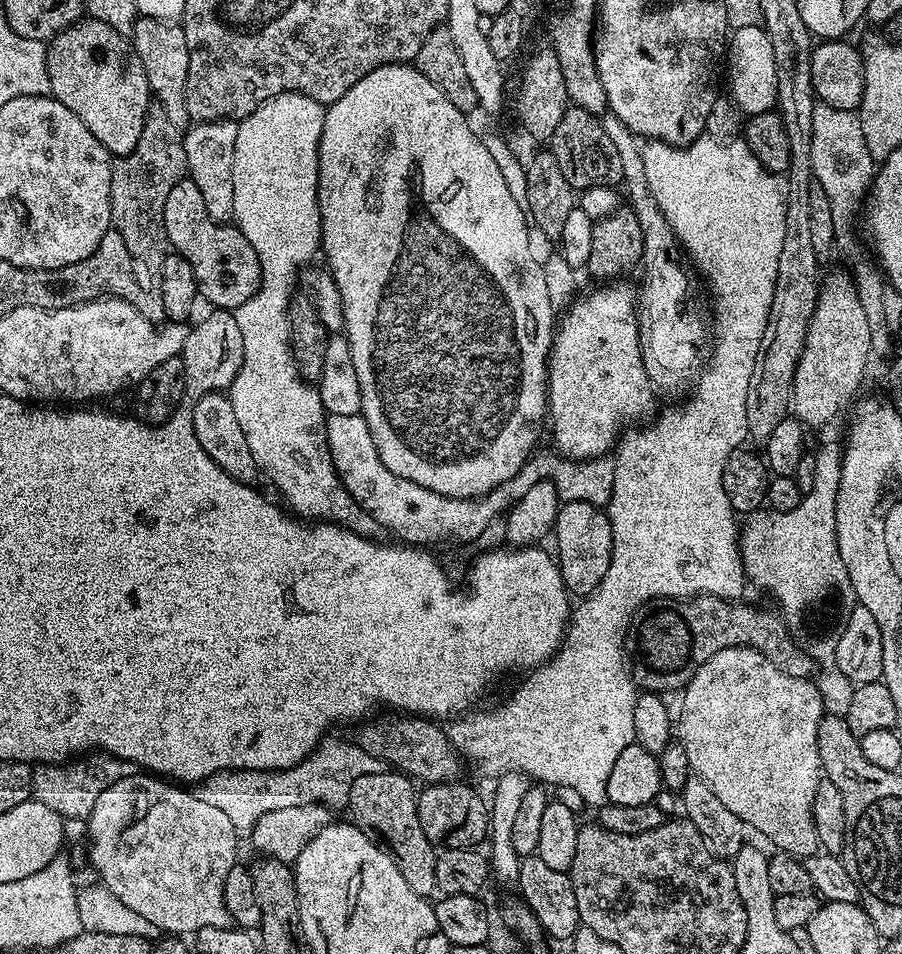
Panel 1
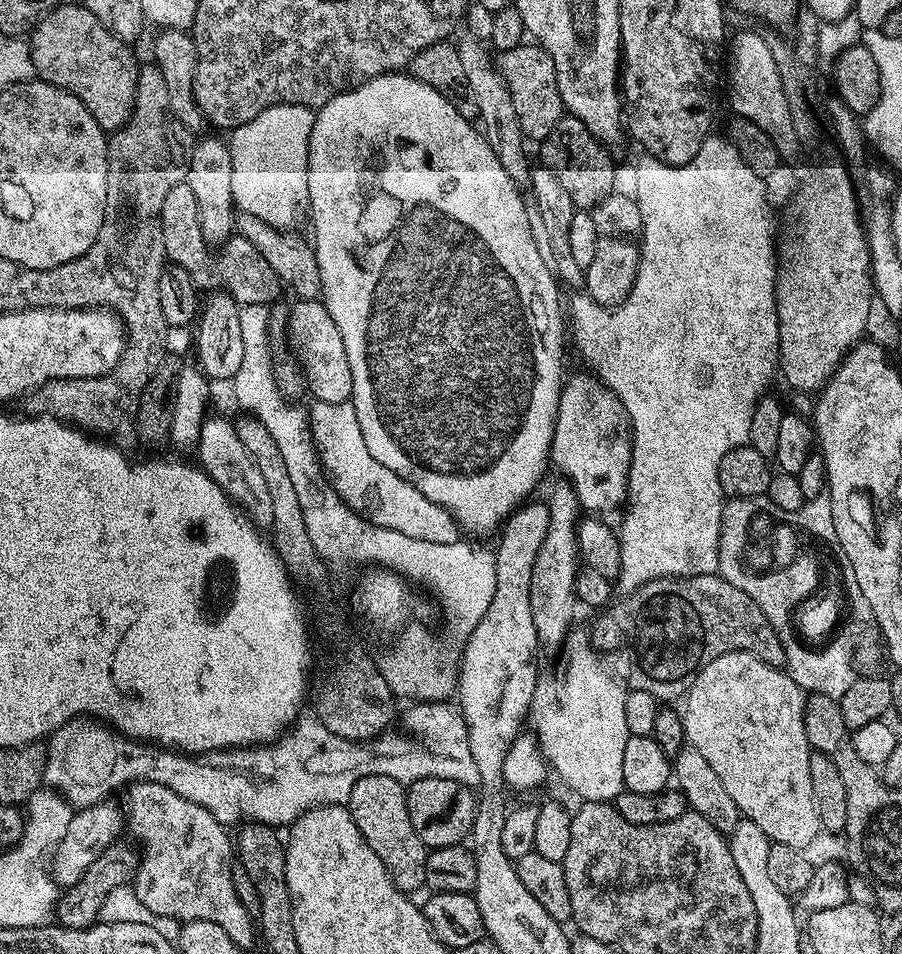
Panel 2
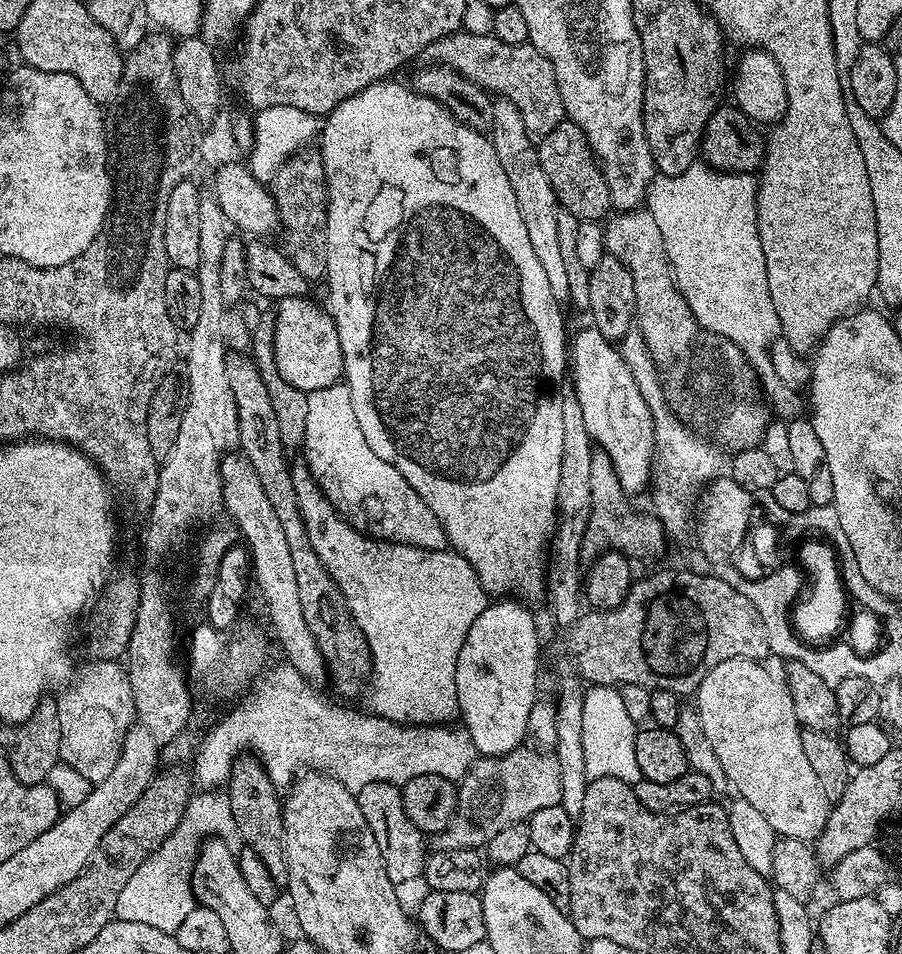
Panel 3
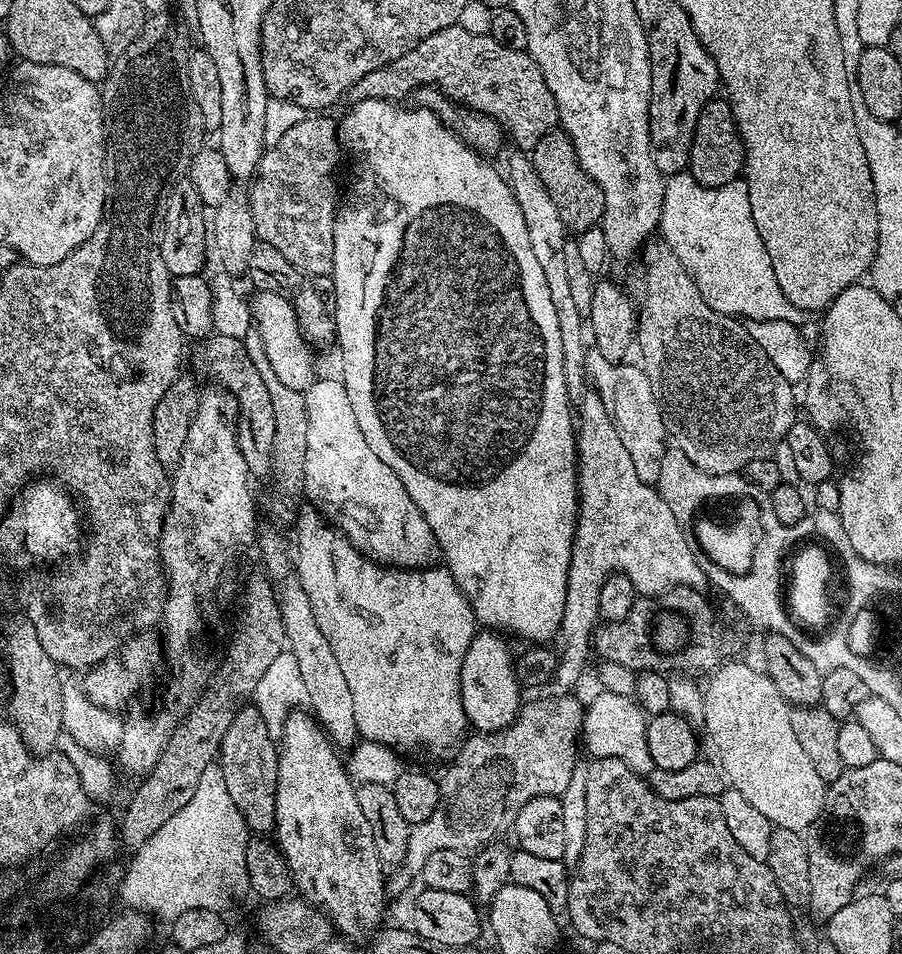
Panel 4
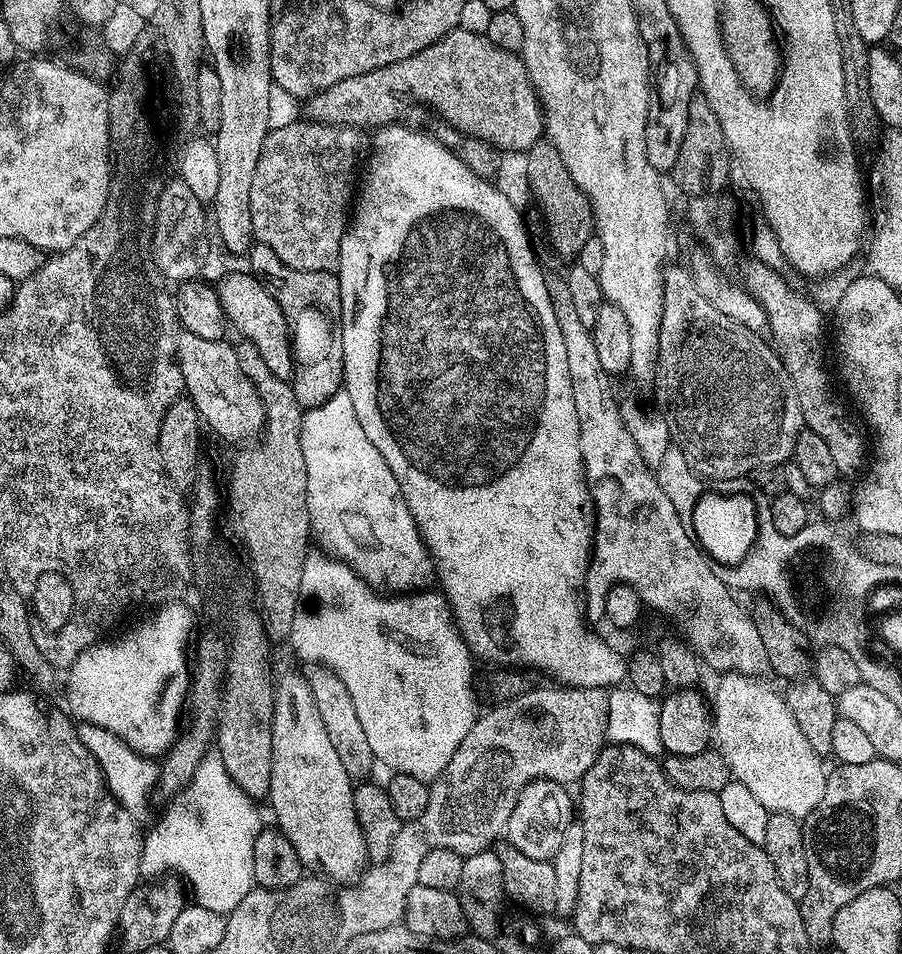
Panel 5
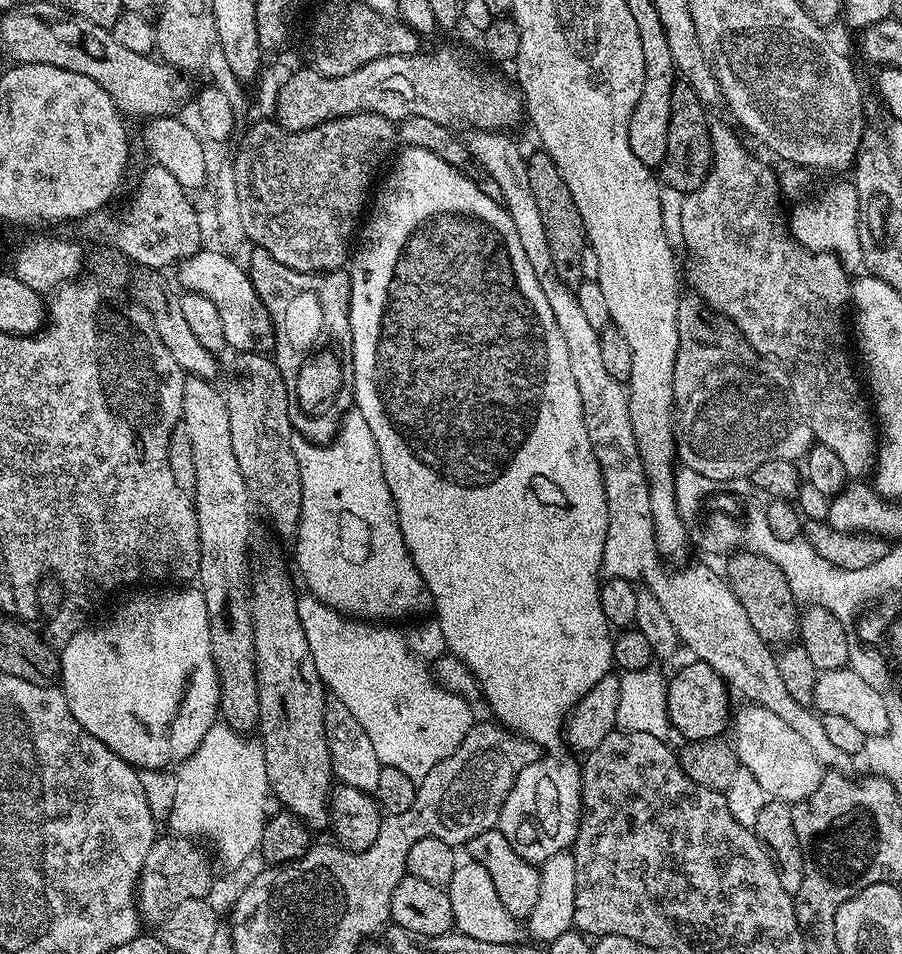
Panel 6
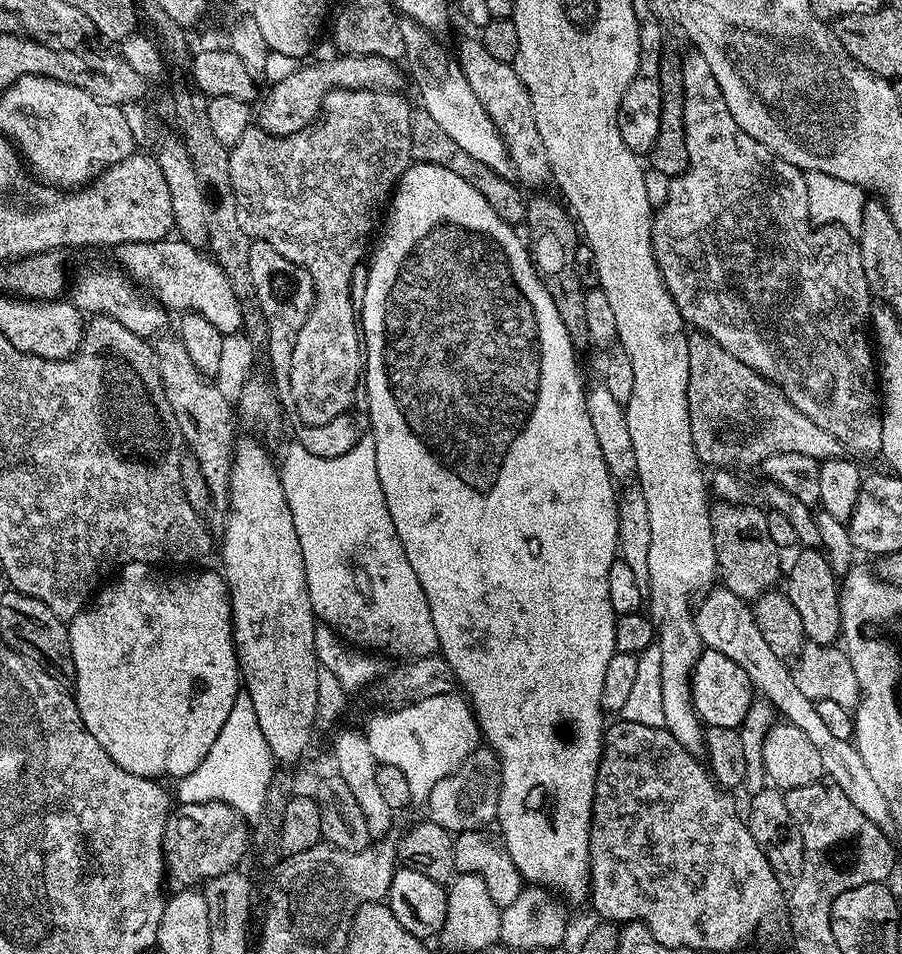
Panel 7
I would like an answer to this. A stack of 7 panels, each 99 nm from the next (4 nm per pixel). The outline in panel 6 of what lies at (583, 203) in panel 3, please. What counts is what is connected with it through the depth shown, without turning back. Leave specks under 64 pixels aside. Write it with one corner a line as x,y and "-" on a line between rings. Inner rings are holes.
537,150
533,156
527,157
526,175
530,178
530,190
534,193
534,199
538,202
538,210
542,213
542,222
546,225
546,238
550,238
550,254
554,254
554,267
558,278
566,285
575,286
584,280
582,272
582,252
586,247
588,232
582,222
582,214
578,214
578,206
570,194
570,186
558,174
558,166
554,166
554,158
550,158
548,153

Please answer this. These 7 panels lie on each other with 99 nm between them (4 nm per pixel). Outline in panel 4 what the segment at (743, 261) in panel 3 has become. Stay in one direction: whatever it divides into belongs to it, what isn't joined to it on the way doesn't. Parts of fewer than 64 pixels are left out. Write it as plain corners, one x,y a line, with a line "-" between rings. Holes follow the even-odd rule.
690,174
671,177
664,186
664,201
658,232
659,235
664,235
661,236
663,243
668,244
670,250
674,250
674,254
698,286
704,301
714,311
720,313
721,317
763,322
787,320
793,315
792,305
784,297
774,278
770,254
758,234
758,226
754,226
754,218
750,214
748,186
743,179
737,178
717,188
707,188
698,184

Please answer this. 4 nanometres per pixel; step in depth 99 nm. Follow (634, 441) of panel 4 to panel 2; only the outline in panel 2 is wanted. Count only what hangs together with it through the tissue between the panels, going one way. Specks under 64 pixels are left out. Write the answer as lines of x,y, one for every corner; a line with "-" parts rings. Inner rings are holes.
576,374
569,380
567,377
561,387
550,460
554,466
556,464
568,476
566,478
577,494
581,507
585,511
594,511
591,512
594,514
604,514
600,512
616,507
619,509
627,501
631,441
625,431
620,432
620,422
622,424
626,417
619,397
604,386
588,390
589,380
590,378
586,374

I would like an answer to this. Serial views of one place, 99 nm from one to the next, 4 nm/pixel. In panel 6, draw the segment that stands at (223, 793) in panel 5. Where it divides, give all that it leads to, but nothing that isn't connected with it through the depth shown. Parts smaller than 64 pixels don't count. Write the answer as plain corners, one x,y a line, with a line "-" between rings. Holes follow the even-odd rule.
217,722
210,726
210,730
206,730
206,738
202,738
198,750
194,750
194,754
180,761
174,773
177,776
178,787
175,788
173,809
170,810
166,821
167,831
187,838
205,836
216,847
221,862
229,864
232,868
246,863
251,856
255,857
260,847
264,823
270,815
266,758
264,746
259,739
239,732
228,724

